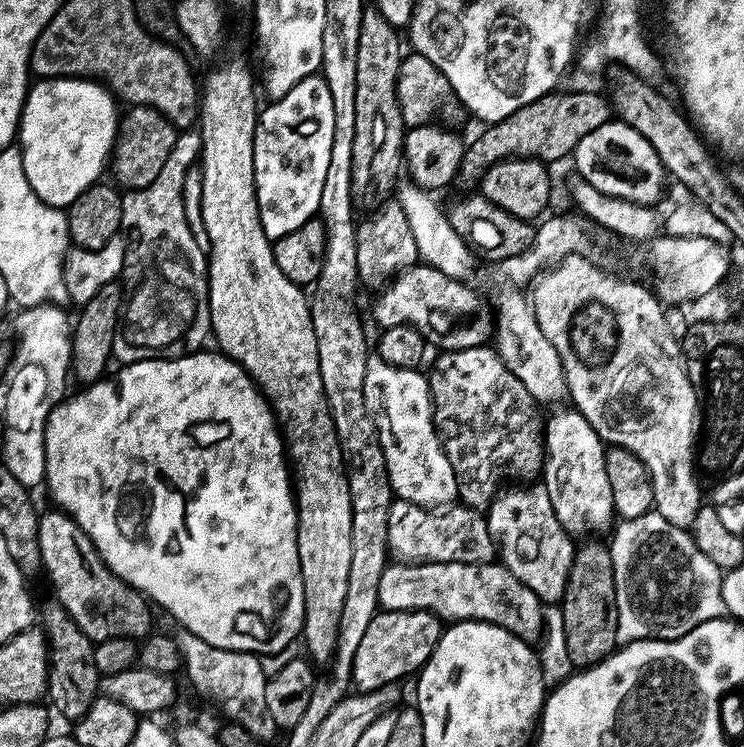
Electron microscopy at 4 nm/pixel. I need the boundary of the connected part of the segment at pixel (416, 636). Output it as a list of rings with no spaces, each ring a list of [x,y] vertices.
[[[422,610],[377,611],[376,617],[366,626],[366,634],[358,645],[352,663],[352,684],[361,693],[395,685],[403,676],[419,673],[430,658],[432,648],[440,641],[442,620],[434,612]]]

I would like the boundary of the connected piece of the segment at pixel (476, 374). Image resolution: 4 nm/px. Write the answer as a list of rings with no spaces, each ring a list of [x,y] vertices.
[[[495,347],[458,348],[444,350],[439,354],[441,356],[430,371],[436,430],[444,442],[444,449],[448,451],[450,466],[454,466],[454,474],[460,481],[459,499],[470,508],[484,510],[496,499],[508,472],[512,476],[541,475],[546,459],[546,424],[542,416],[540,420],[537,402],[510,372]]]

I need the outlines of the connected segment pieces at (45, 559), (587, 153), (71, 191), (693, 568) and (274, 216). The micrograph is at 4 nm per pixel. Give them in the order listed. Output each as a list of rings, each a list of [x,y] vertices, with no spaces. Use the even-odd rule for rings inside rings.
[[[51,511],[39,513],[38,546],[43,571],[48,571],[48,580],[60,599],[59,607],[66,609],[82,634],[94,642],[124,637],[136,642],[149,635],[153,631],[149,601],[104,565],[88,535],[65,512]]]
[[[613,122],[598,126],[582,142],[578,142],[574,153],[576,168],[581,172],[583,181],[602,194],[616,199],[626,199],[632,203],[655,205],[660,195],[665,195],[666,173],[658,154],[650,146],[650,142],[638,130],[629,124]]]
[[[40,78],[29,87],[24,109],[20,111],[18,147],[22,154],[22,170],[26,170],[26,182],[30,182],[34,194],[38,194],[42,202],[66,210],[86,189],[103,177],[100,176],[103,172],[105,175],[118,135],[116,104],[118,105],[117,97],[103,83],[92,78]]]
[[[653,510],[638,518],[620,520],[612,534],[610,549],[616,572],[618,645],[635,640],[673,640],[702,622],[718,620],[725,615],[722,569],[697,546],[691,531],[674,526],[661,512]]]
[[[322,75],[307,76],[281,98],[267,105],[269,108],[256,118],[254,134],[254,182],[256,201],[262,230],[268,239],[275,242],[286,234],[298,230],[308,220],[319,213],[319,198],[322,197],[322,184],[326,181],[326,170],[330,165],[330,150],[334,139],[334,101],[330,88]]]

